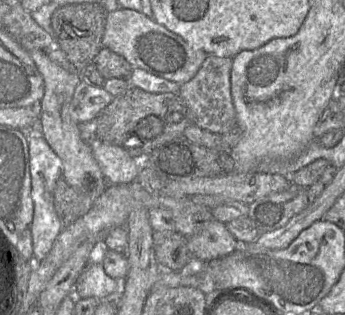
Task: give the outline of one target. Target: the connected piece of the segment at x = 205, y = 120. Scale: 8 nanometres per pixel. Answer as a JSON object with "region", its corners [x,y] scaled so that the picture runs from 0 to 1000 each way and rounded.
{"region":[[[603,175],[568,238],[522,270],[519,305],[545,346],[551,394],[629,429],[664,419],[687,397],[684,352],[670,308],[667,241],[675,184]]]}

